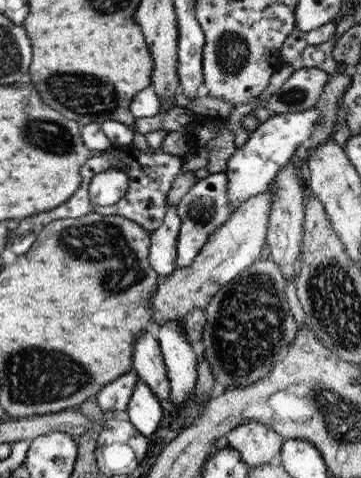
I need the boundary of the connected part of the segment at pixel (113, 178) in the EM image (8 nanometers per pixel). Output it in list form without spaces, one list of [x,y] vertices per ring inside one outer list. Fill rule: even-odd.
[[[108,169],[96,173],[89,185],[91,203],[99,206],[115,205],[129,187],[129,177],[122,170]]]

